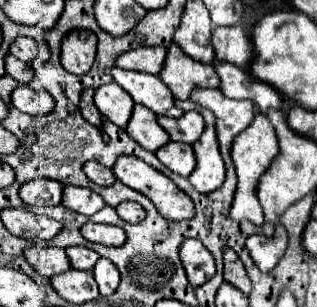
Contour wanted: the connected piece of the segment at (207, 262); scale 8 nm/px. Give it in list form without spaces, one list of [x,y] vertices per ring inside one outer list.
[[[189,238],[181,244],[181,264],[187,272],[187,278],[193,288],[205,284],[215,274],[215,260],[211,252],[195,238]]]

